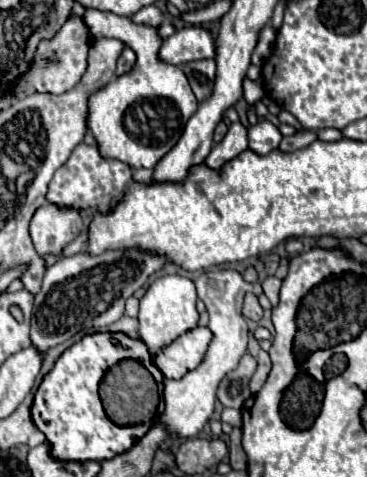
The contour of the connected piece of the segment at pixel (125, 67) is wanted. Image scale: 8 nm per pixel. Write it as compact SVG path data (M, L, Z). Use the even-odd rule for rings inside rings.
M124 47L124 51L122 51L122 55L120 55L120 59L118 59L118 75L122 75L122 73L128 73L130 69L132 69L132 65L134 65L134 61L136 61L136 55L134 55L134 51L130 49L130 47Z

